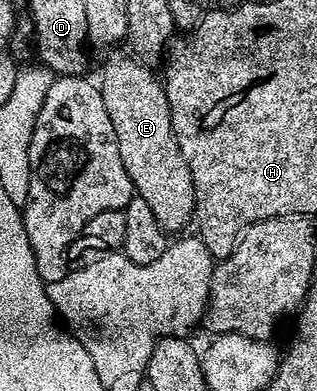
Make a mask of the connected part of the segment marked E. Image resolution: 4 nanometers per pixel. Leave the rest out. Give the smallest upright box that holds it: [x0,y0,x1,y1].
[98,51,194,233]

